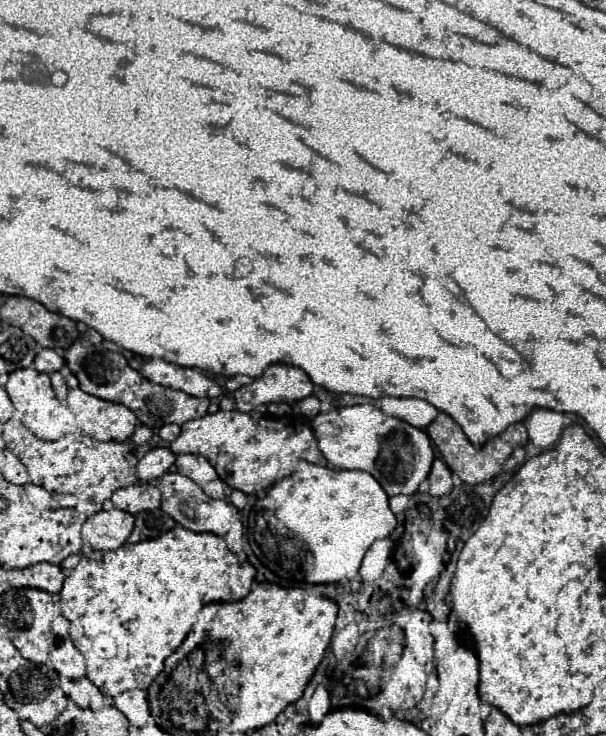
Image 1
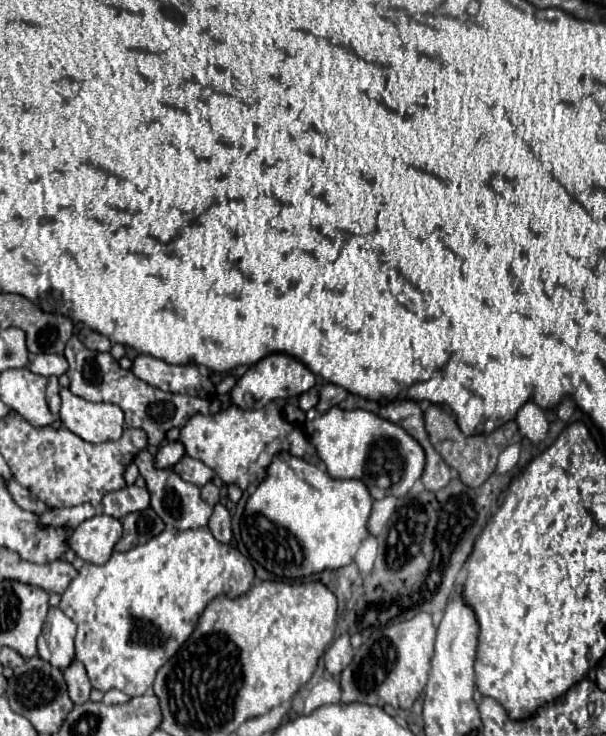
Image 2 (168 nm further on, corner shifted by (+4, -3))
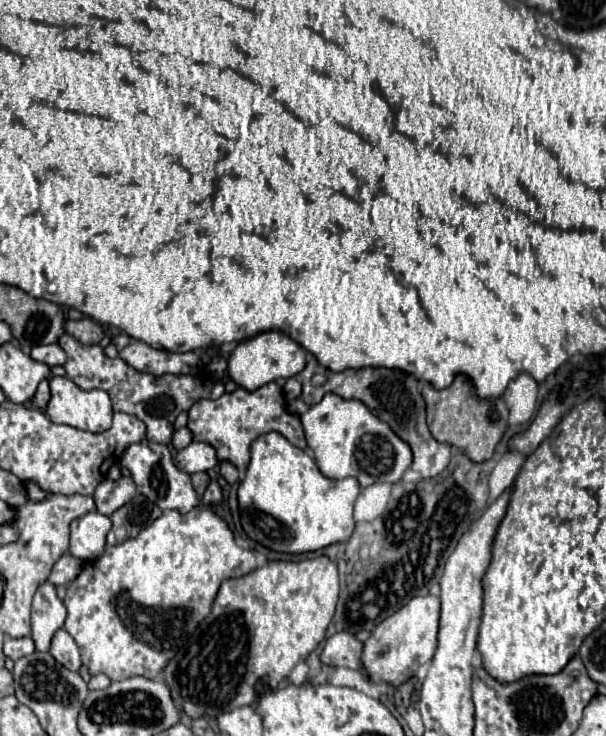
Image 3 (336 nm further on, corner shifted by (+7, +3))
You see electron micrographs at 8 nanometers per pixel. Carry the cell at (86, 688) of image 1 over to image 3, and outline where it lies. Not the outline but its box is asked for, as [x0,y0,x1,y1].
[48,629,82,671]

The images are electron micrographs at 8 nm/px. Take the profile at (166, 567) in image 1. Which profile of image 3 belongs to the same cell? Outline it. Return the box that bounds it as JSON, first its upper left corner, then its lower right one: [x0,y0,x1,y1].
[64,507,256,681]

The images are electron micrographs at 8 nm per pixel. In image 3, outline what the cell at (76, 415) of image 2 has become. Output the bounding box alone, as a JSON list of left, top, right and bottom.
[46,377,114,433]

